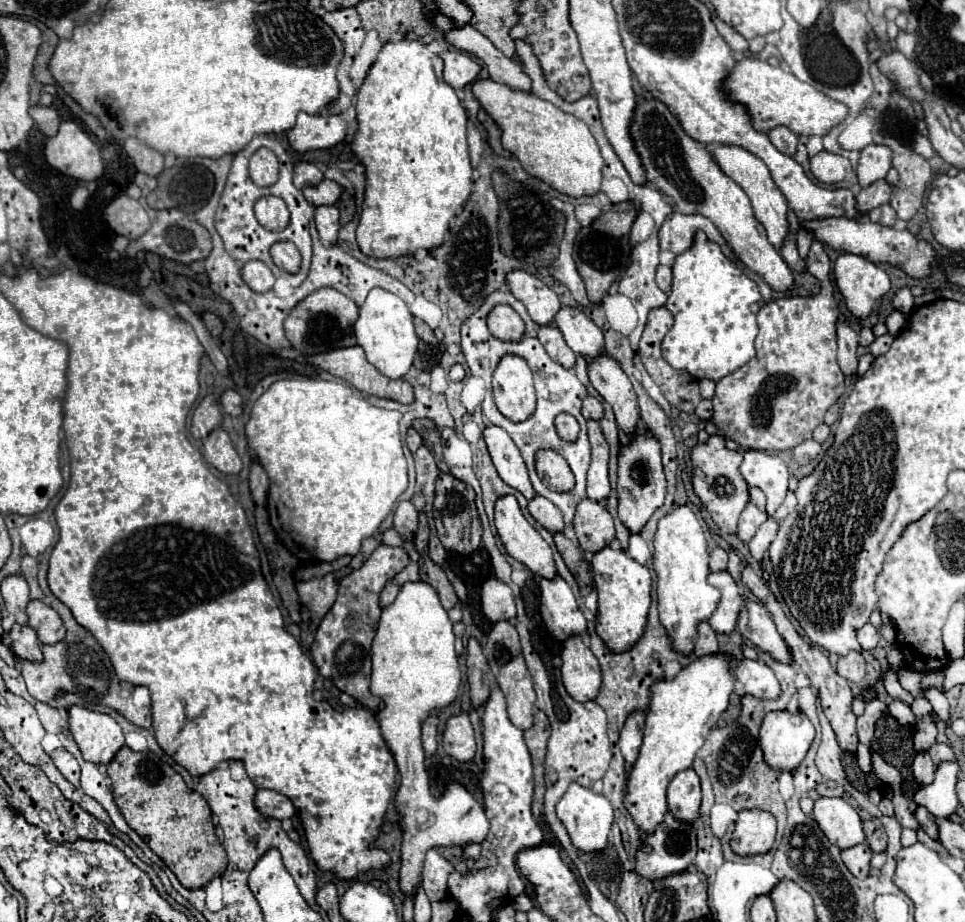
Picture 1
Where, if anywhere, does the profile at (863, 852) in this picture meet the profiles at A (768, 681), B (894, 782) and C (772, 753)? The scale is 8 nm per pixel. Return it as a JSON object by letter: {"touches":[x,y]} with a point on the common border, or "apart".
{"A":"apart","B":"apart","C":"apart"}

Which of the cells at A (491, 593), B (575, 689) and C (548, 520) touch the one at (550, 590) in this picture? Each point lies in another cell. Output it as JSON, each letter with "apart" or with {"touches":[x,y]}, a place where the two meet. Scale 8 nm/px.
{"A":"apart","B":{"touches":[573,635]},"C":"apart"}

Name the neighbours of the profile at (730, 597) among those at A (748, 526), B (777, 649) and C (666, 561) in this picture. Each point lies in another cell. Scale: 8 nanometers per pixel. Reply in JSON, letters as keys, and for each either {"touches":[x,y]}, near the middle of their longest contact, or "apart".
{"A":"apart","B":{"touches":[737,618]},"C":{"touches":[718,592]}}

